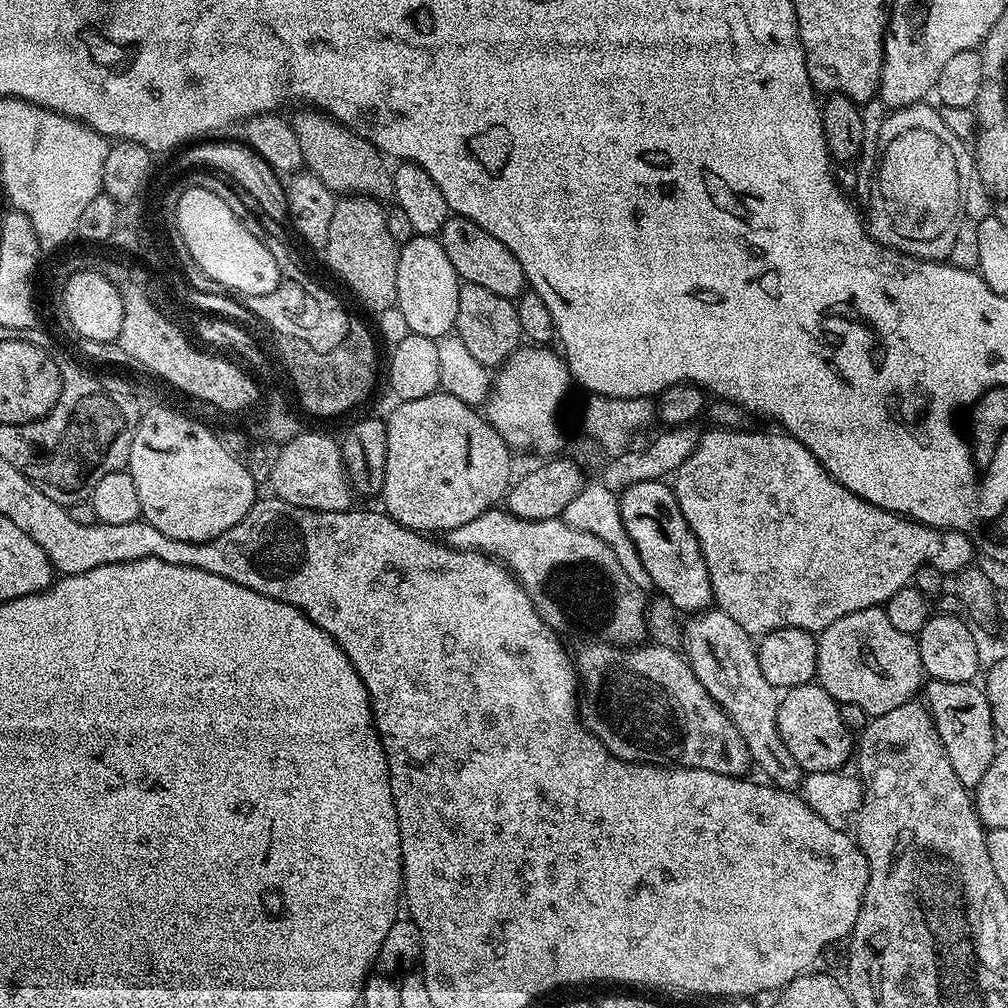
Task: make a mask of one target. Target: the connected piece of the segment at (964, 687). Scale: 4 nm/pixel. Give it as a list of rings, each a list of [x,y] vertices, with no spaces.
[[[929,679],[923,685],[922,700],[932,716],[936,733],[950,758],[950,766],[954,766],[954,774],[958,774],[965,788],[975,789],[976,784],[982,782],[982,774],[990,770],[990,762],[998,751],[998,733],[992,725],[990,706],[983,687],[975,683],[963,684]]]

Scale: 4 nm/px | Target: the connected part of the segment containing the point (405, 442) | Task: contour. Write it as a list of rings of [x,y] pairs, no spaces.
[[[443,390],[432,392],[426,398],[402,400],[386,416],[386,474],[382,493],[383,511],[398,521],[403,528],[421,534],[445,534],[455,527],[464,526],[478,515],[497,507],[507,497],[513,483],[513,449],[494,430],[487,415],[480,416],[475,407],[466,402],[458,402]]]

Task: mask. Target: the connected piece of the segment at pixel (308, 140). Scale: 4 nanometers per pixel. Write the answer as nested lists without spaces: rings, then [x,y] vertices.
[[[300,110],[291,126],[296,132],[298,146],[302,146],[304,168],[317,176],[332,193],[366,196],[381,202],[393,195],[393,173],[384,165],[385,157],[369,140],[363,140],[345,124],[339,124],[334,117],[319,110]]]

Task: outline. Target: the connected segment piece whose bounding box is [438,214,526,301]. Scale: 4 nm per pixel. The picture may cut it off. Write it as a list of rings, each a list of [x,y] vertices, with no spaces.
[[[452,214],[439,232],[438,239],[446,250],[446,258],[450,258],[463,283],[486,286],[486,290],[502,294],[502,298],[511,301],[515,301],[525,291],[524,271],[518,258],[514,258],[514,254],[510,254],[510,250],[506,250],[506,246],[502,246],[494,234],[482,230],[482,226],[470,222],[465,216]]]

